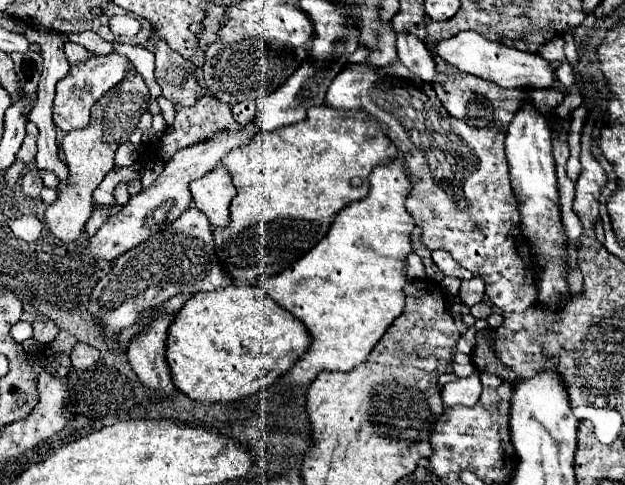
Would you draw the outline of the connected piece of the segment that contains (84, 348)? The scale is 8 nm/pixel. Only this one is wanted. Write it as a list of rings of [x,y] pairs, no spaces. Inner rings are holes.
[[[76,343],[72,353],[70,353],[70,359],[72,359],[72,365],[76,369],[88,369],[90,365],[94,365],[100,357],[100,351],[86,345],[86,343]]]

